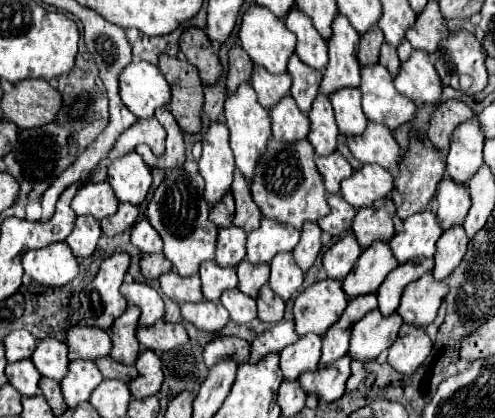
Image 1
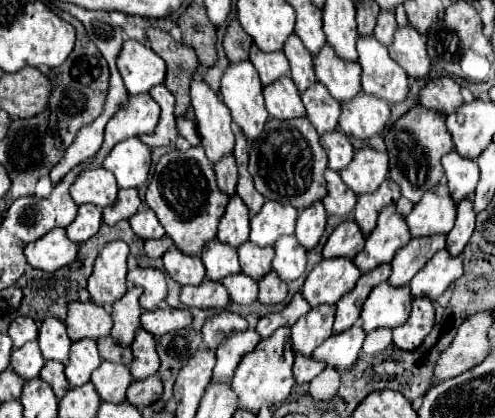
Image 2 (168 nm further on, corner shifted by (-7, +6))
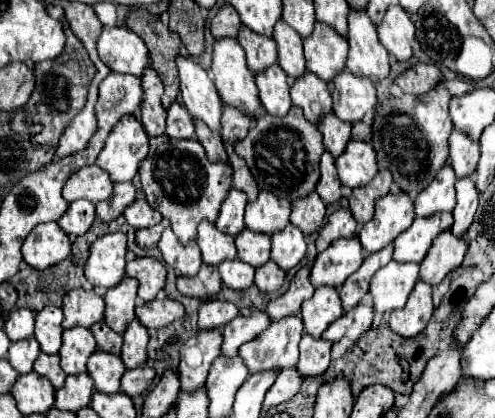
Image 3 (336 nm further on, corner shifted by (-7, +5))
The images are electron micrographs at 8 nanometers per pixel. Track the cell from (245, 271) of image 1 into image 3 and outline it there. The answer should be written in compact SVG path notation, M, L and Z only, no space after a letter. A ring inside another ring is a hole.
M245 230L235 238L235 246L239 252L239 260L253 268L259 268L269 262L271 238L267 238L265 234L251 234L251 230Z

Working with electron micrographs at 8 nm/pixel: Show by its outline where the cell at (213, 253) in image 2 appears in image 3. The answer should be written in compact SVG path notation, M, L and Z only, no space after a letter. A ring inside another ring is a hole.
M211 222L199 224L197 244L201 248L203 262L209 266L219 266L223 260L235 260L237 258L233 238L227 234L219 234L215 224L211 224Z

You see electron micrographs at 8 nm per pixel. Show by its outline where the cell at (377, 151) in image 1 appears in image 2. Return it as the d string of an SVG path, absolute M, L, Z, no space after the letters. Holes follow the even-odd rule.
M361 91L355 101L347 101L347 105L341 105L339 129L357 139L369 139L383 131L387 119L387 101L379 101L379 97L367 97L367 93Z

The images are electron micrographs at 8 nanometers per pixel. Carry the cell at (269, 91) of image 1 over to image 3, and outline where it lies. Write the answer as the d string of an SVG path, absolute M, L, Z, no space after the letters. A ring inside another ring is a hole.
M241 26L237 42L247 54L247 66L251 72L259 74L265 72L269 66L277 64L277 44L273 38L263 38L261 34L247 30L247 26Z

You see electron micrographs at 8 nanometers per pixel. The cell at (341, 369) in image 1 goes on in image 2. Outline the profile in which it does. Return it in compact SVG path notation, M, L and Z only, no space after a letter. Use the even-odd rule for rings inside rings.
M353 325L351 329L331 335L327 341L323 341L323 345L315 349L313 357L333 365L335 369L349 369L359 359L363 339L363 329L359 329L359 325Z

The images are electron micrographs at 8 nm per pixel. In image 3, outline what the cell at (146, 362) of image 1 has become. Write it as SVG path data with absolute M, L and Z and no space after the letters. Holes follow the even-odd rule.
M133 320L123 334L121 360L127 368L139 368L147 362L147 342L149 342L147 328L139 320Z

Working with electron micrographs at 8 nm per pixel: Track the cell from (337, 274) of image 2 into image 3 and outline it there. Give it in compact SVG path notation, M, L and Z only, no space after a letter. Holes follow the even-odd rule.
M335 240L327 250L317 254L317 260L311 268L311 284L315 288L331 286L341 288L341 284L359 270L363 262L363 250L359 246L359 240Z

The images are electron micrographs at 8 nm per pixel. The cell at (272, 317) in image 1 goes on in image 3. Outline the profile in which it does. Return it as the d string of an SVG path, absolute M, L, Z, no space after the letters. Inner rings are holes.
M271 260L257 268L255 286L261 292L277 292L283 286L283 280L285 280L285 272L275 262L271 262Z

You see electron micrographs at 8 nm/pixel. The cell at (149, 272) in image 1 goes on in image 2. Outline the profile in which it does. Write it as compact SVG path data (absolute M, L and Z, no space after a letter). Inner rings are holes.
M163 235L163 237L159 237L159 239L147 239L145 241L145 253L149 255L149 257L163 257L163 253L167 251L167 249L171 249L173 247L173 241L171 241L171 237L167 237L167 235Z

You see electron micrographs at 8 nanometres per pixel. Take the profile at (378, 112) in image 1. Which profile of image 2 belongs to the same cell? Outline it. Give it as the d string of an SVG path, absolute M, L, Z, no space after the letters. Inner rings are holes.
M371 37L357 39L357 63L361 65L361 87L365 93L399 103L407 95L407 73L389 57L387 47Z

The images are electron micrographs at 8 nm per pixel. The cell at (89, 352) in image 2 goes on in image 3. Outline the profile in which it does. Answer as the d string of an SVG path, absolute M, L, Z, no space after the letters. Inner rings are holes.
M75 328L63 332L63 346L59 350L61 368L65 374L83 374L87 372L87 360L97 350L91 330Z

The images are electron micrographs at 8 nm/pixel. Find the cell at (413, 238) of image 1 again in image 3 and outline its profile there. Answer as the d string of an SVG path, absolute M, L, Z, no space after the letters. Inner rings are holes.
M447 164L435 182L427 186L417 198L415 198L415 214L419 218L429 218L439 212L453 212L455 210L455 172Z

